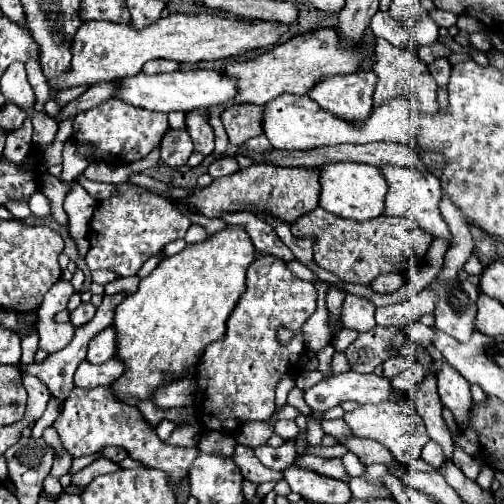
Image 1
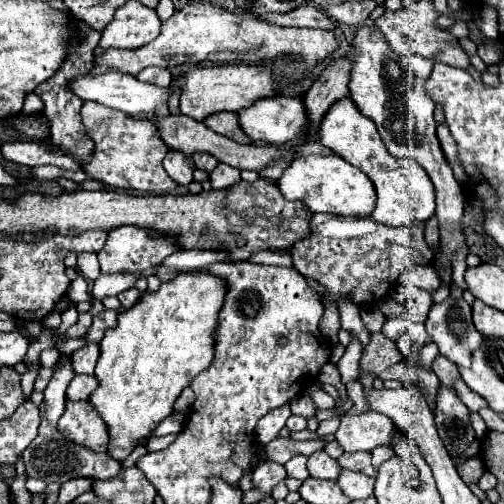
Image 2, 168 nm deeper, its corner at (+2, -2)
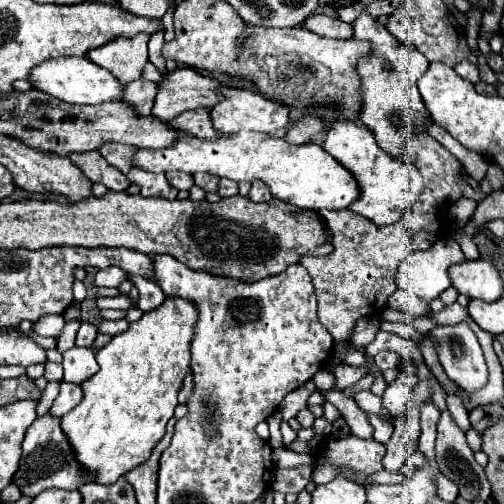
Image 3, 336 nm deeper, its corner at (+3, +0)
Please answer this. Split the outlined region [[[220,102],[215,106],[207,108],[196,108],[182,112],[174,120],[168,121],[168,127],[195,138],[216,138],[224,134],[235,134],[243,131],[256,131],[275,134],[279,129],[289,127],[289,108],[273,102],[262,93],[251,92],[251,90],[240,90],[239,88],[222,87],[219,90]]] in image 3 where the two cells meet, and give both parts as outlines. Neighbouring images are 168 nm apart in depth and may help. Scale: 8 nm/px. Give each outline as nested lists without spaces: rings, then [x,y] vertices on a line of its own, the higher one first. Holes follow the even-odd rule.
[[[224,86],[219,90],[219,95],[221,95],[220,102],[209,107],[212,127],[219,133],[235,134],[243,131],[256,131],[275,134],[279,129],[290,125],[289,108],[279,102],[269,100],[262,93]]]
[[[196,108],[182,112],[174,120],[168,121],[168,127],[195,138],[216,138],[221,135],[212,127],[211,114],[207,108]]]

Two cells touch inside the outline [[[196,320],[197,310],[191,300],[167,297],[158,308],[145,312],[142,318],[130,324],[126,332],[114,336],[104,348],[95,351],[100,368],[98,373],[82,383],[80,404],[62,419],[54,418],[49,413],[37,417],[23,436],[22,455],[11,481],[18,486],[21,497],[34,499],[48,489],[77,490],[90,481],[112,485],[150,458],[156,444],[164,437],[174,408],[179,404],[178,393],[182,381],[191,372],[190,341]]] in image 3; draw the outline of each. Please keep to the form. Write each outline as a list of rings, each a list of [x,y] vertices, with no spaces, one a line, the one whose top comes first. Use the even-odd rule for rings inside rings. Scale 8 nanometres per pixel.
[[[167,297],[158,308],[145,312],[142,318],[130,324],[126,332],[114,336],[104,348],[95,351],[100,365],[98,373],[82,383],[82,401],[60,419],[60,427],[74,449],[78,465],[87,475],[94,475],[93,481],[97,484],[115,484],[130,470],[144,464],[164,437],[174,408],[179,404],[178,393],[182,381],[191,372],[190,341],[196,320],[197,310],[191,300]]]
[[[47,413],[37,417],[26,435],[23,436],[22,455],[18,470],[14,473],[12,484],[18,486],[21,497],[36,498],[38,494],[48,489],[77,490],[82,484],[93,481],[94,475],[84,473],[75,458],[74,449],[68,443],[64,431],[60,427],[60,419]]]

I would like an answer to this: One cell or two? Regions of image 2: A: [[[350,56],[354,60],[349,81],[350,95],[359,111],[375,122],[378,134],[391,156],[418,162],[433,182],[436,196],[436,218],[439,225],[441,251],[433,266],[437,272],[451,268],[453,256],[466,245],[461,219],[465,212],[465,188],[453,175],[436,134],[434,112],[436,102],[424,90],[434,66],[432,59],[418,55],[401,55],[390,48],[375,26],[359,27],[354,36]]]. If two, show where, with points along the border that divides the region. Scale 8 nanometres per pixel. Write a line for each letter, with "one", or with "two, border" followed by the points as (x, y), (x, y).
A: one

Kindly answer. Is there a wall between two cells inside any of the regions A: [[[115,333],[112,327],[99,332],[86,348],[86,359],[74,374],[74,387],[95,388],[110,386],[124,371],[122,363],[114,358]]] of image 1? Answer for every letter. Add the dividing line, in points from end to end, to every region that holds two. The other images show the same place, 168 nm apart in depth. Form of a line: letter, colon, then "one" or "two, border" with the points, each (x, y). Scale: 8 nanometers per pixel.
A: two, border (113, 358), (111, 357), (100, 364), (91, 363), (86, 359)

